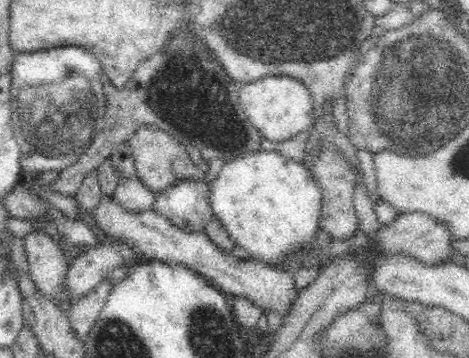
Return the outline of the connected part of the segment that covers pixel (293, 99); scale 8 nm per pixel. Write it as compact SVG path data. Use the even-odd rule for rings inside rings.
M266 76L240 86L240 104L252 126L266 140L282 142L298 136L300 132L312 128L316 123L316 111L314 111L314 97L308 91L308 87L300 79L288 76Z

